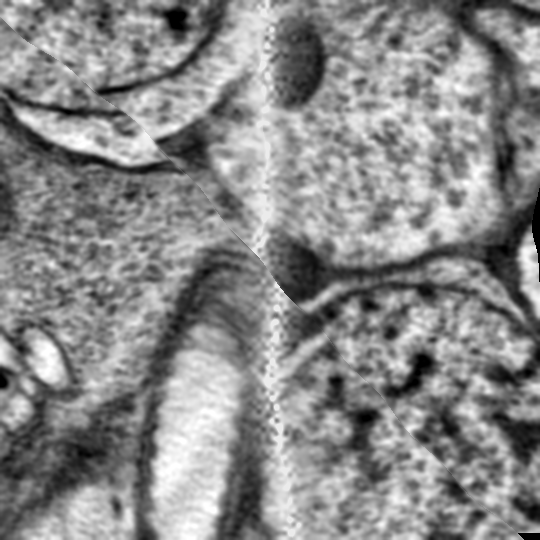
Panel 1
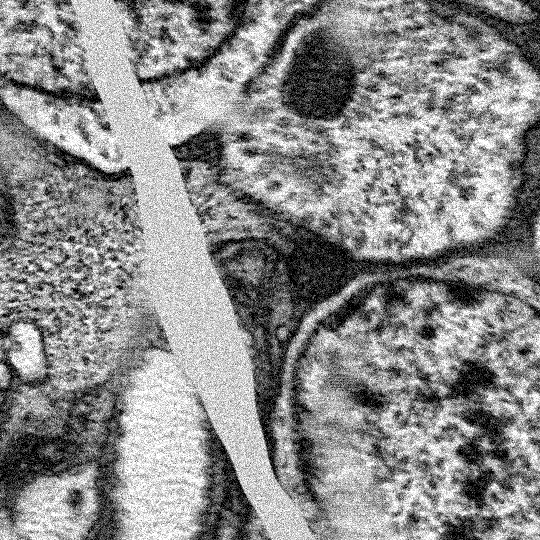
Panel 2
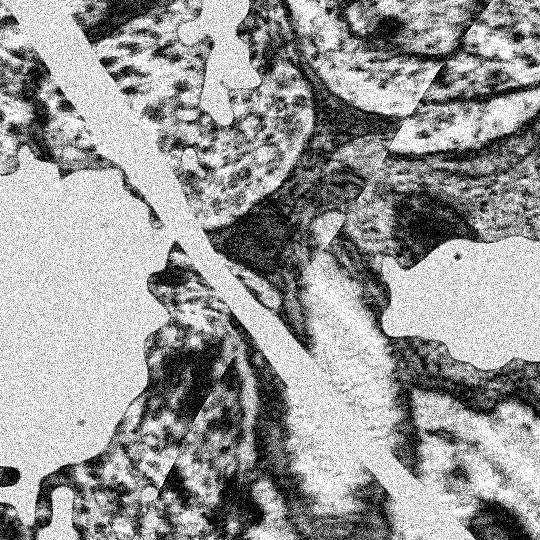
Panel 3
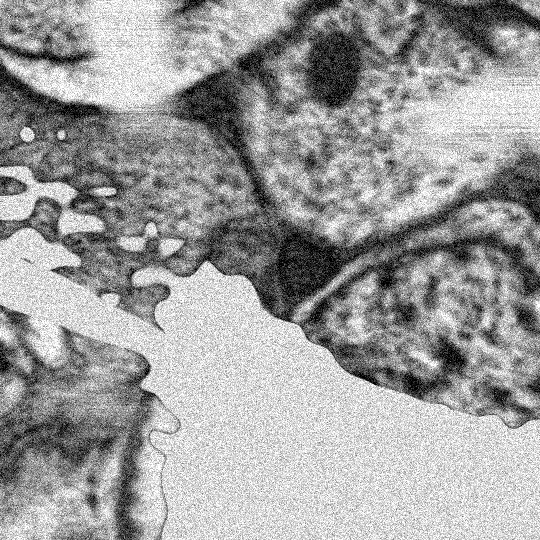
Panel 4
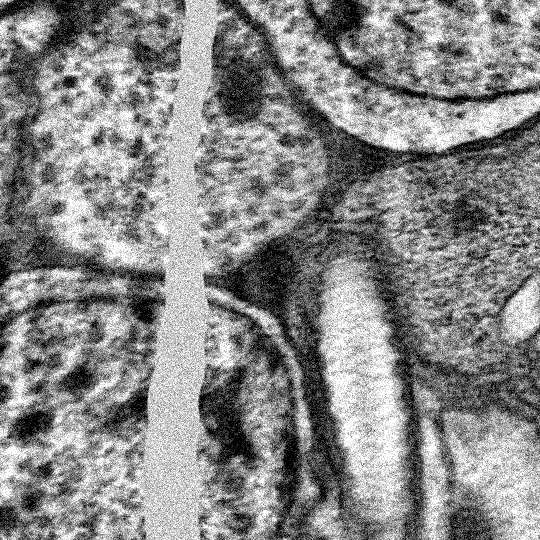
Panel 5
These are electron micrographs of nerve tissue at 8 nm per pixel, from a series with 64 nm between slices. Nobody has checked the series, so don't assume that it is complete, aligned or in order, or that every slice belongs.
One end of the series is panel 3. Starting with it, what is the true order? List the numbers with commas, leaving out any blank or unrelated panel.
3, 5, 4, 1, 2

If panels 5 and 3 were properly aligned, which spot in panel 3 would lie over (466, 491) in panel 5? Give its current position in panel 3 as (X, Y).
(495, 507)

